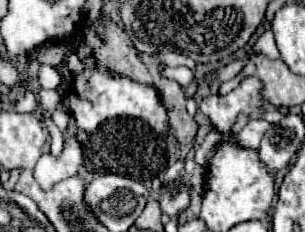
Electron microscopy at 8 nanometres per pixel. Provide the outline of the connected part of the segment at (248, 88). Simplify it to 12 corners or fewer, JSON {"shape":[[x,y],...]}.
{"shape":[[244,79],[210,95],[200,111],[230,137],[238,113],[260,117],[260,83]]}

